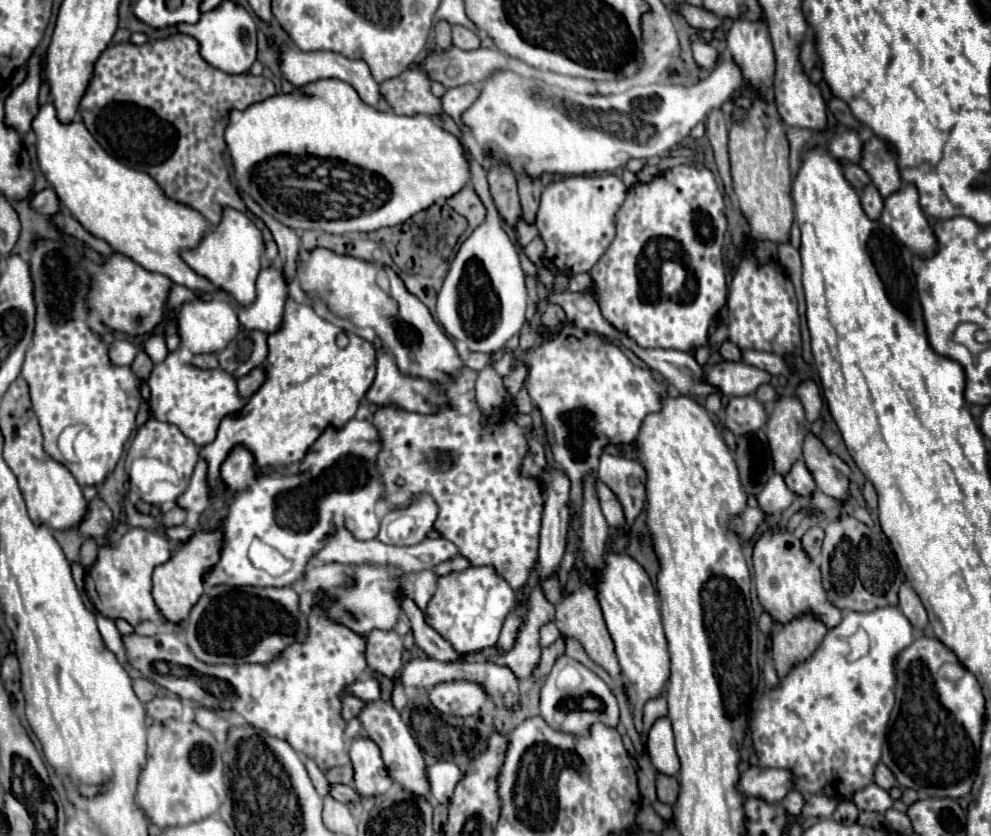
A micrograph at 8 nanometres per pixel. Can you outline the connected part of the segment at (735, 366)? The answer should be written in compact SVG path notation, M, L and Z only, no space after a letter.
M733 361L705 365L703 377L711 387L715 387L719 393L729 395L729 397L751 395L757 391L759 385L771 379L767 371L761 371L747 363L733 363Z

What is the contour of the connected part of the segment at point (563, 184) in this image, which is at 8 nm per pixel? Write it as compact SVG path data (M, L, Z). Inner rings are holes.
M607 173L607 175L567 175L567 177L557 177L553 179L541 195L539 211L535 217L535 225L539 229L539 235L545 243L545 255L543 261L549 269L563 271L567 277L577 275L577 273L589 273L593 265L603 257L607 251L607 245L615 239L615 213L621 209L625 201L627 187L621 177Z

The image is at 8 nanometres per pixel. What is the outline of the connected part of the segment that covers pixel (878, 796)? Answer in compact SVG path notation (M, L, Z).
M875 783L855 791L853 801L861 811L877 811L877 813L885 813L893 805L893 799L889 797L889 793L881 787L877 787Z

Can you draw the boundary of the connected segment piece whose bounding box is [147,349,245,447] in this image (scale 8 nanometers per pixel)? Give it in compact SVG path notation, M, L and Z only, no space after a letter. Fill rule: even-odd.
M179 349L171 351L165 361L157 363L147 381L151 389L149 409L157 421L167 421L179 427L179 431L195 441L197 447L209 445L223 417L239 413L245 407L245 399L237 389L237 379L223 369L199 369L189 363L181 363Z

